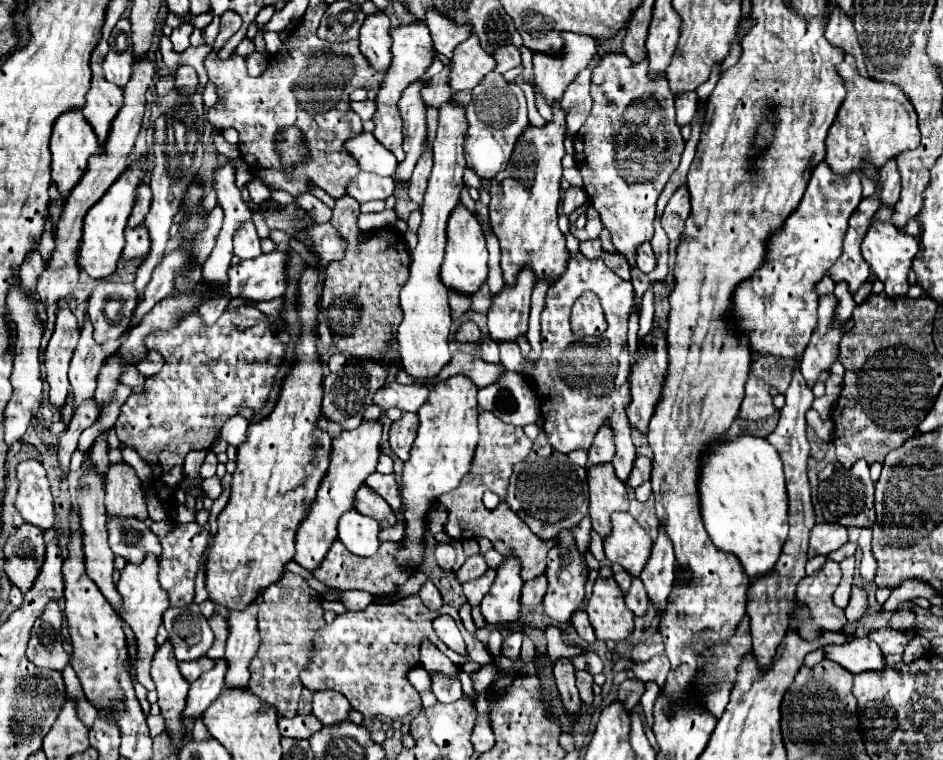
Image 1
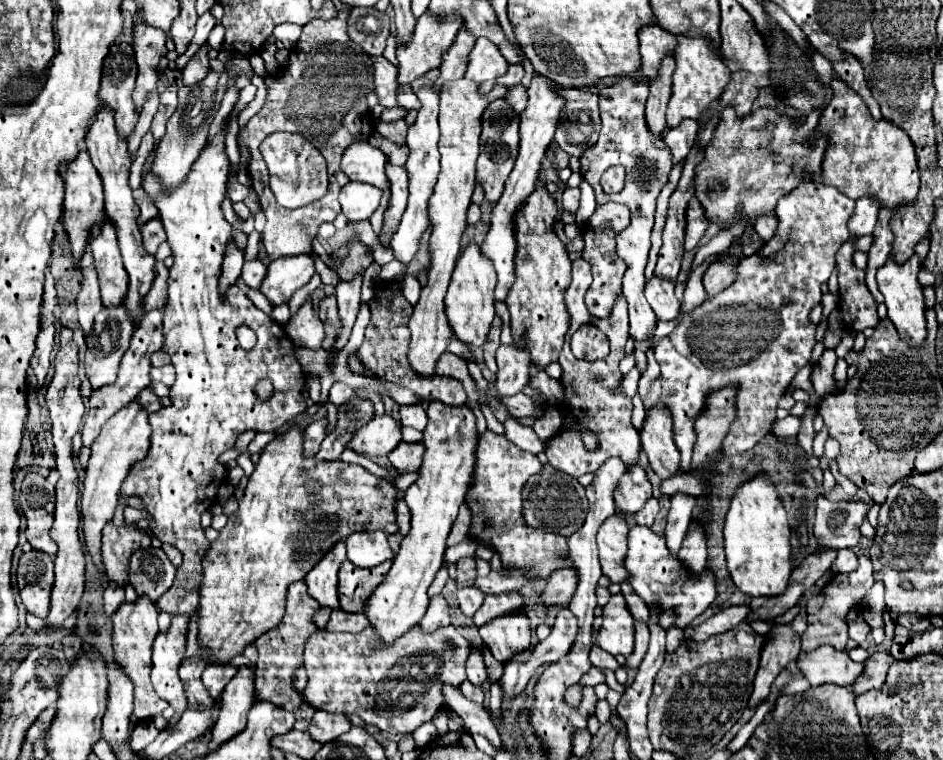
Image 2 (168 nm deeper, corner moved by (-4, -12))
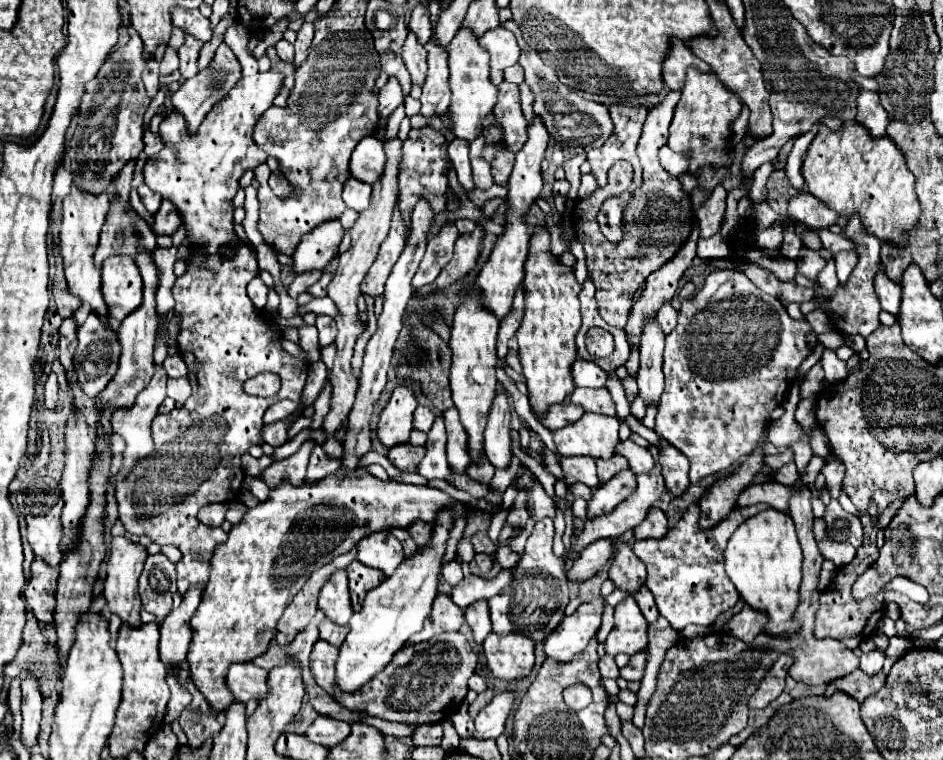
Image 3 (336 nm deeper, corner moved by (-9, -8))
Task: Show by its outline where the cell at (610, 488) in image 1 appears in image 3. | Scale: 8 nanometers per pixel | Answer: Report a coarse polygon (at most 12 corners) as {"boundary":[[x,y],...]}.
{"boundary":[[612,539],[616,555],[610,579],[618,589],[644,585],[646,567],[622,539]]}

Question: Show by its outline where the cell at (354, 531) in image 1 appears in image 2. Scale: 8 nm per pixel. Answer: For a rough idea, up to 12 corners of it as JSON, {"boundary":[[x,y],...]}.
{"boundary":[[355,533],[347,559],[357,567],[377,567],[393,559],[387,535]]}

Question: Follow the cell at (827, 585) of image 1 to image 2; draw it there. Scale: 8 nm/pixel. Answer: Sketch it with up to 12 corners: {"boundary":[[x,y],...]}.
{"boundary":[[837,575],[807,601],[803,651],[847,645],[847,615],[863,609],[869,577]]}

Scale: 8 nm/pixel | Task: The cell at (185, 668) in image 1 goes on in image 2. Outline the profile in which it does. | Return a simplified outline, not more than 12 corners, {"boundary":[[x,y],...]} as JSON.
{"boundary":[[209,665],[202,681],[211,697],[235,677],[233,665]]}

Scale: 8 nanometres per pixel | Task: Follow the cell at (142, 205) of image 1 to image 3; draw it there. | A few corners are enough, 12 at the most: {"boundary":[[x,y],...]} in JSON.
{"boundary":[[146,185],[138,187],[138,195],[150,215],[158,211],[162,197]]}

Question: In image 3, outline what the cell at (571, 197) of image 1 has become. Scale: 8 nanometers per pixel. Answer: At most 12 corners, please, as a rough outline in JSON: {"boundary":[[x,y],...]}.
{"boundary":[[582,175],[578,199],[584,199],[596,189],[592,175]]}

